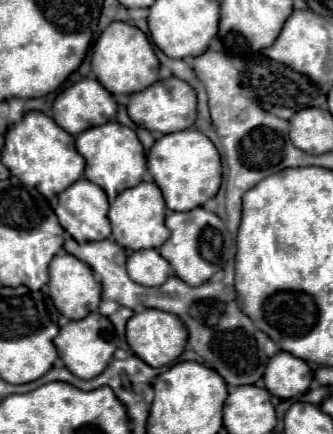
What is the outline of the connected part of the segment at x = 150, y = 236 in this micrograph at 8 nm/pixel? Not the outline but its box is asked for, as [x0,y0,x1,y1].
[108,181,170,251]

